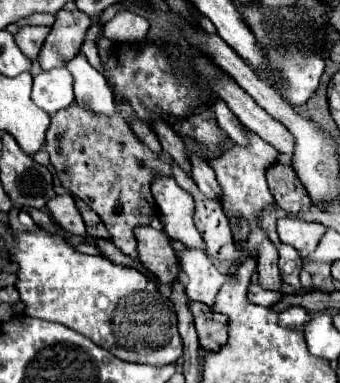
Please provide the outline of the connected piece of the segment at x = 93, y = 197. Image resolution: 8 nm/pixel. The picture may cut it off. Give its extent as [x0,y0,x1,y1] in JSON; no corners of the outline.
[45,104,171,256]

